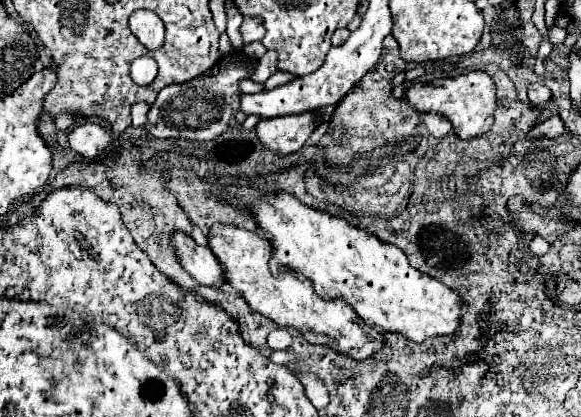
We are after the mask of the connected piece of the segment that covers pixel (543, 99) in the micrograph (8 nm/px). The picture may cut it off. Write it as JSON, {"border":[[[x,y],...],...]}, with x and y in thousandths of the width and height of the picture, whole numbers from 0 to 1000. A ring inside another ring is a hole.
{"border":[[[914,201],[910,206],[910,240],[917,254],[938,254],[948,240],[948,216],[935,201]]]}

